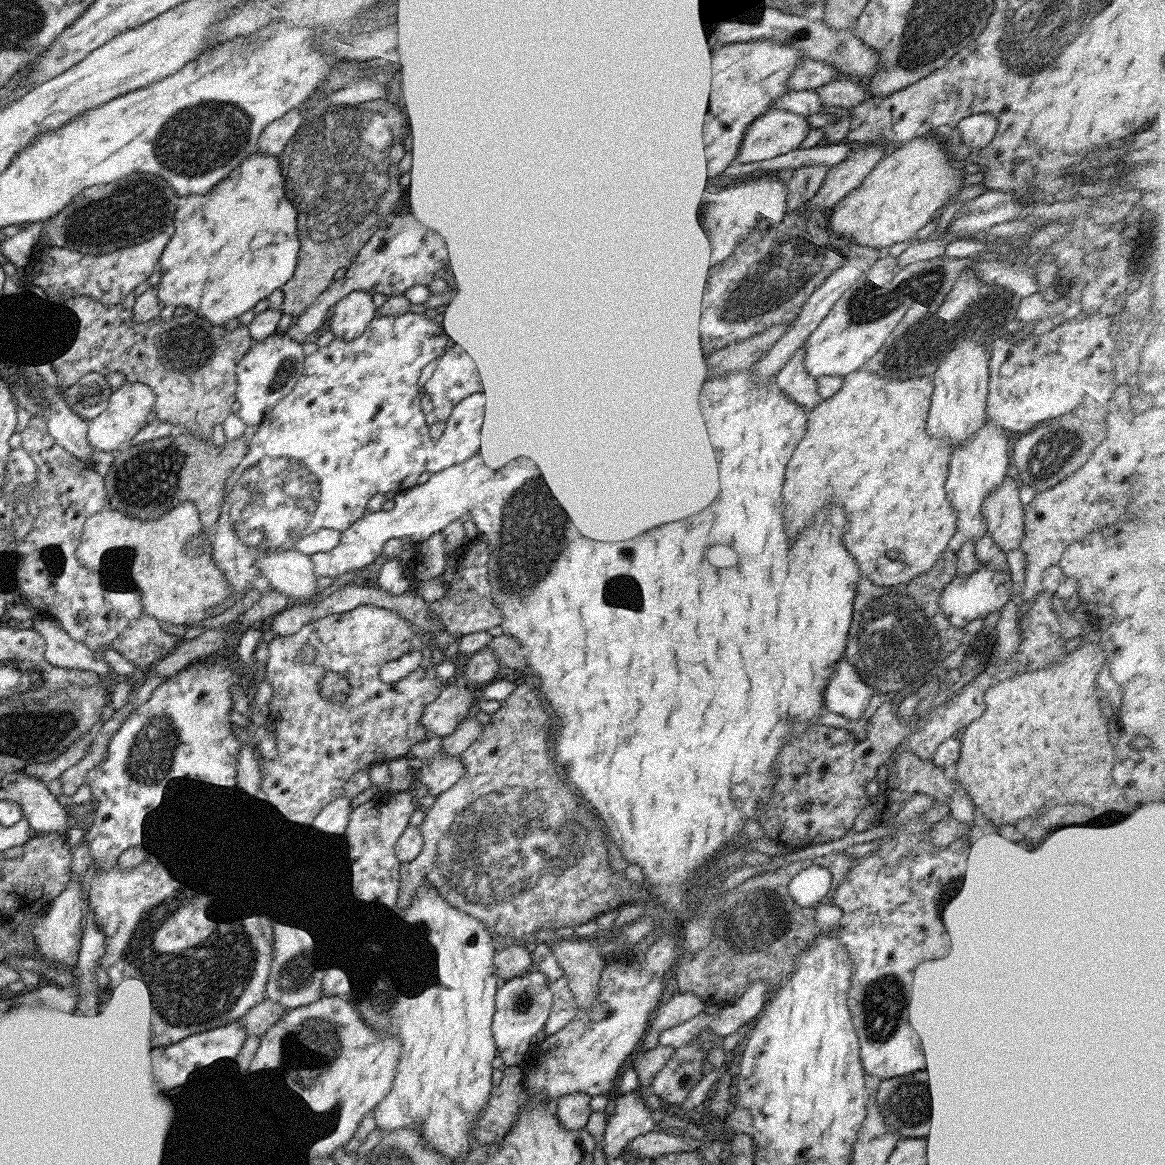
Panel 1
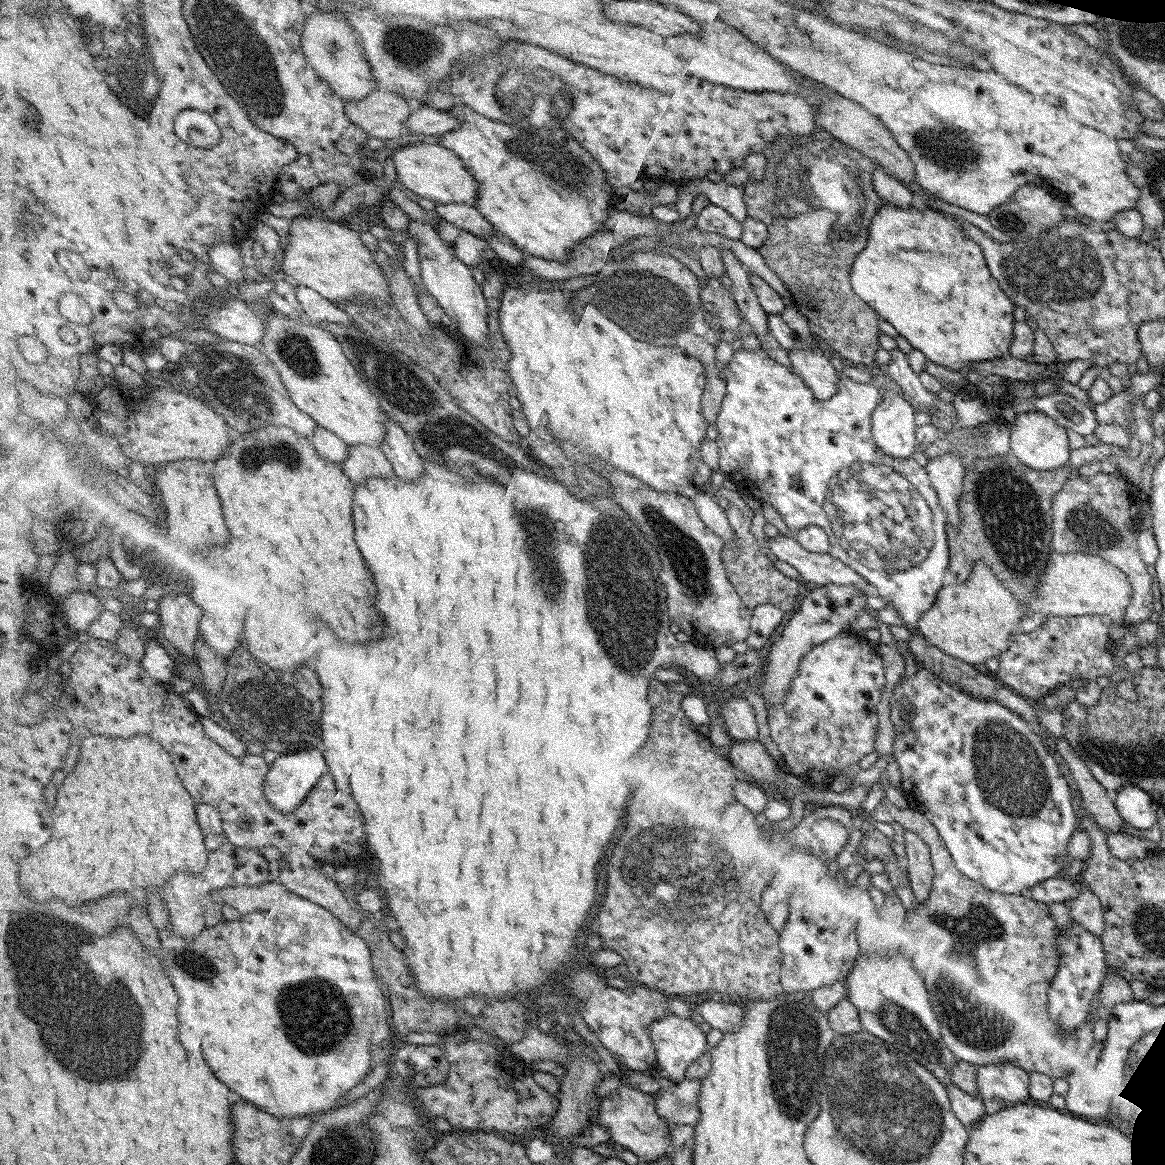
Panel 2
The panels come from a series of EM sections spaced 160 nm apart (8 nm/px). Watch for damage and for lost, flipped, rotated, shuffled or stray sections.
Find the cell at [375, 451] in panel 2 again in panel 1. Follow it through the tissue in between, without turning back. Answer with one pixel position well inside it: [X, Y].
[796, 385]

